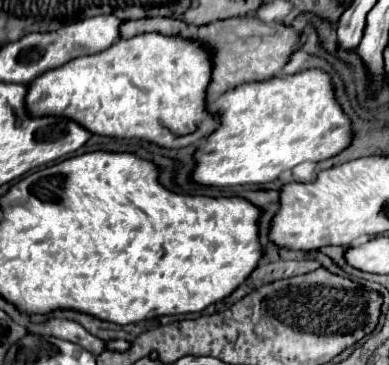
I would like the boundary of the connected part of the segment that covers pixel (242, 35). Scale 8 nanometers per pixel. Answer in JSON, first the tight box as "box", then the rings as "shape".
{"box":[120,17,300,99],"shape":[[[150,17],[150,19],[132,19],[124,21],[120,25],[120,37],[130,39],[134,35],[142,33],[160,33],[160,35],[178,35],[186,39],[194,39],[202,43],[204,47],[210,49],[210,63],[212,65],[212,75],[210,75],[210,85],[206,89],[208,99],[214,99],[242,83],[252,83],[252,81],[268,81],[278,73],[290,59],[294,45],[300,41],[300,35],[296,29],[282,25],[282,23],[264,23],[258,17],[246,17],[246,19],[220,19],[212,21],[202,27],[188,27],[182,21],[176,19],[166,19],[166,17]]]}

